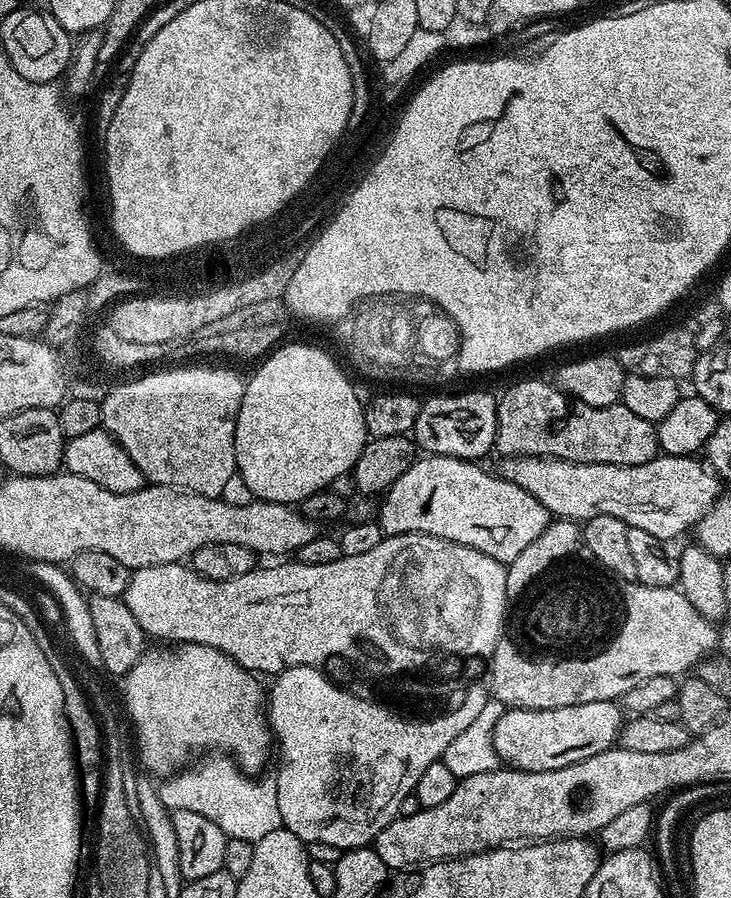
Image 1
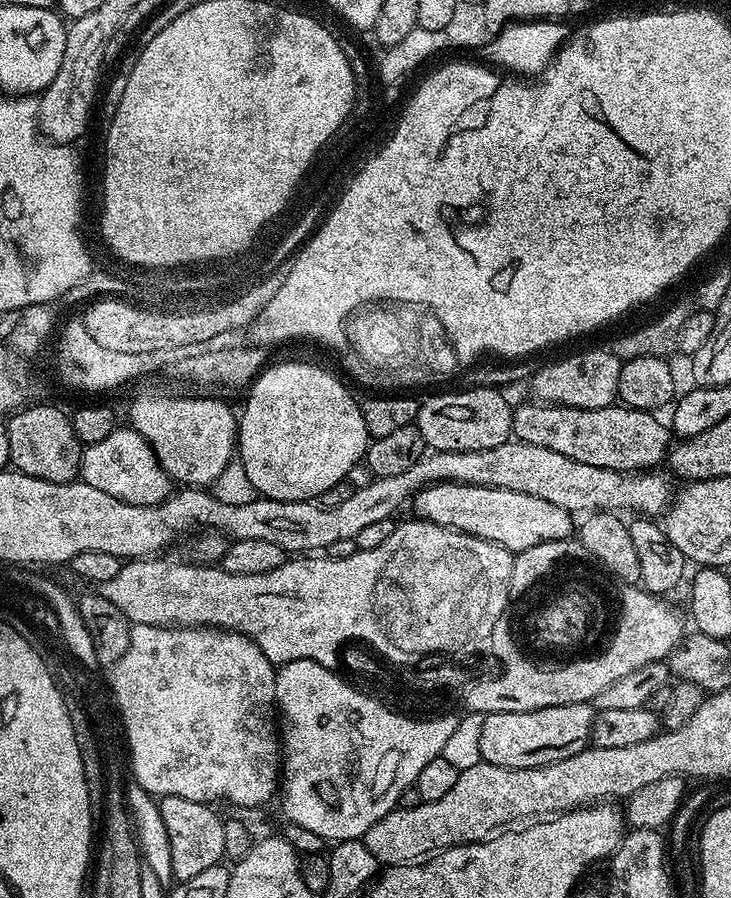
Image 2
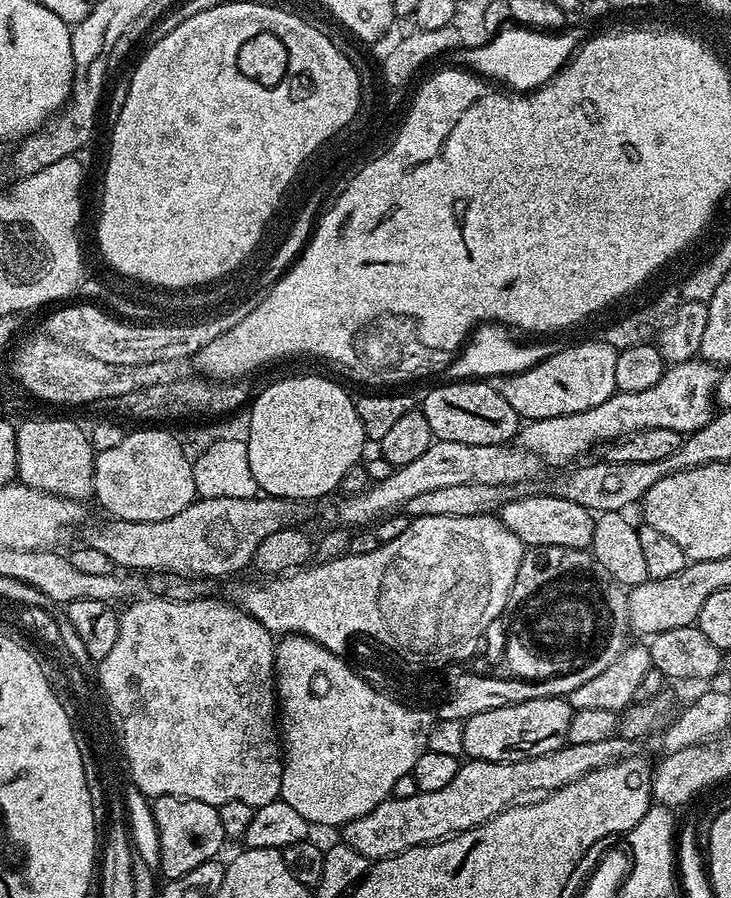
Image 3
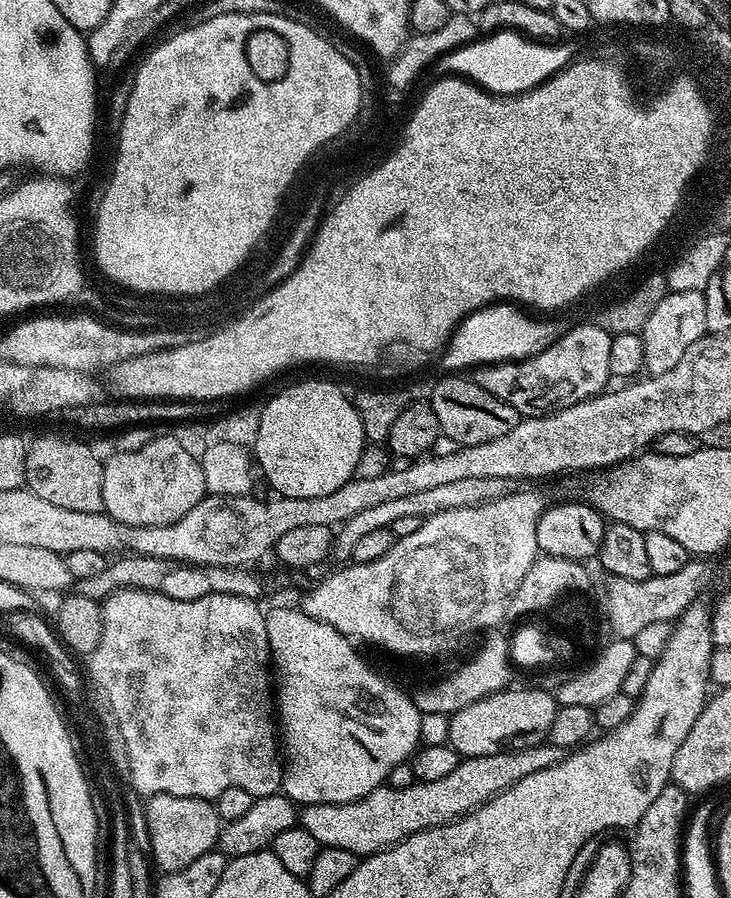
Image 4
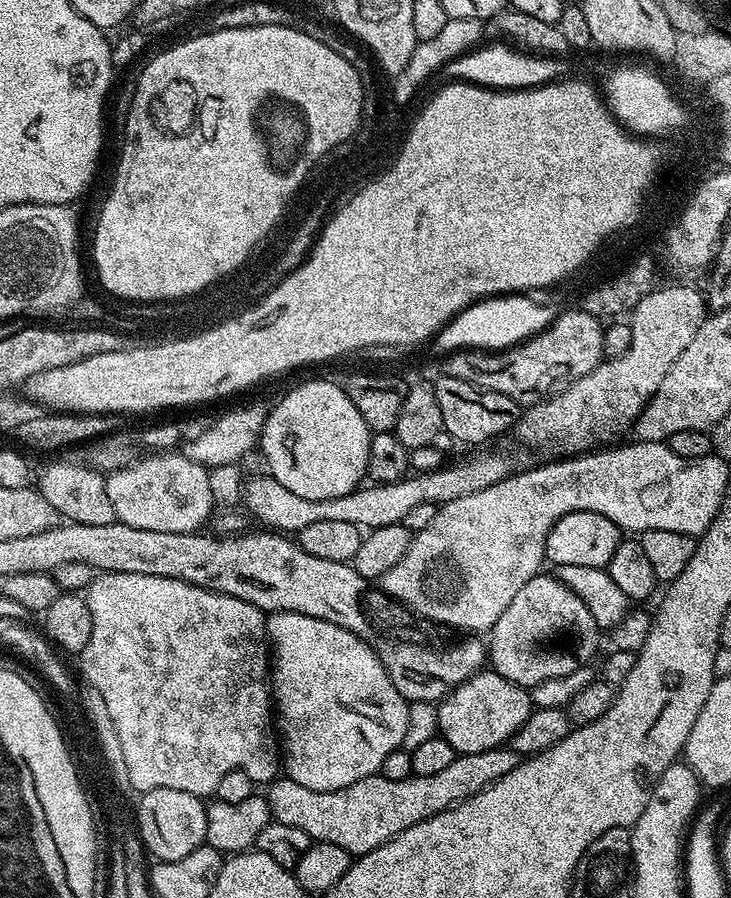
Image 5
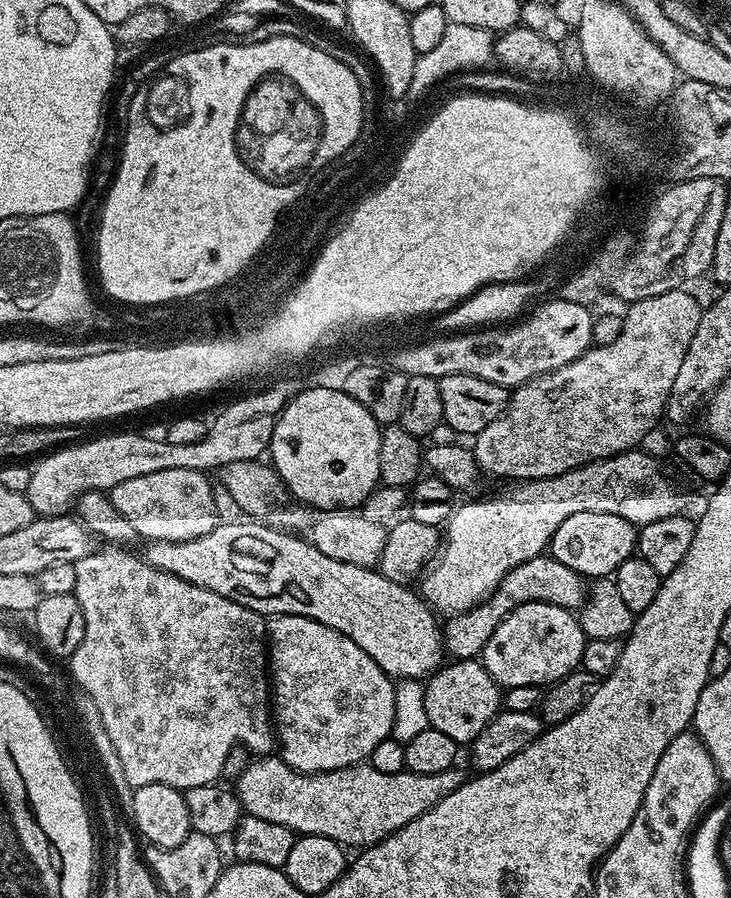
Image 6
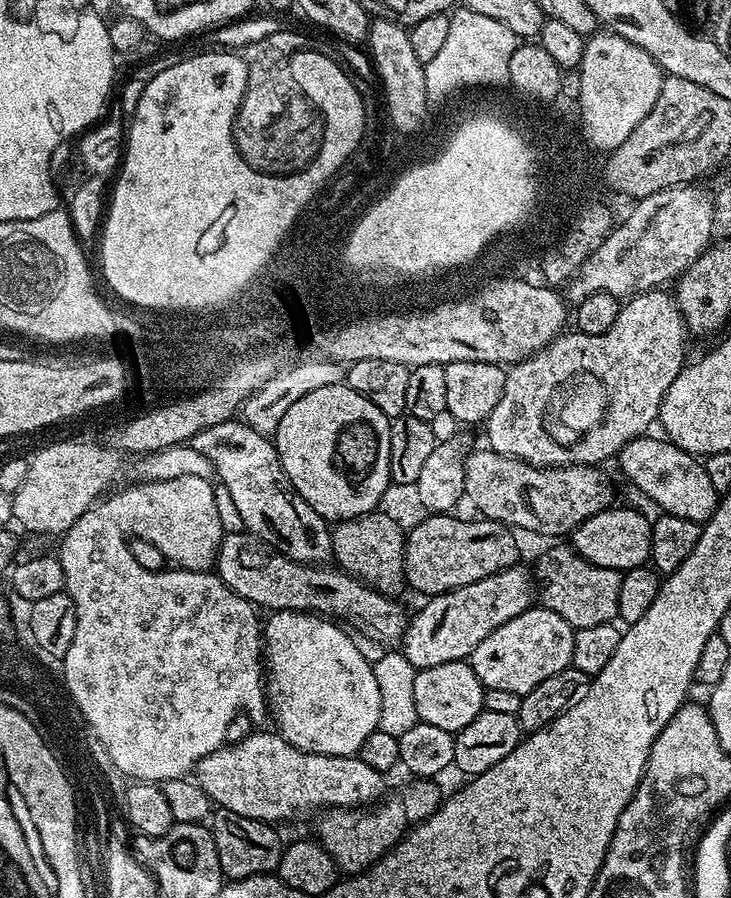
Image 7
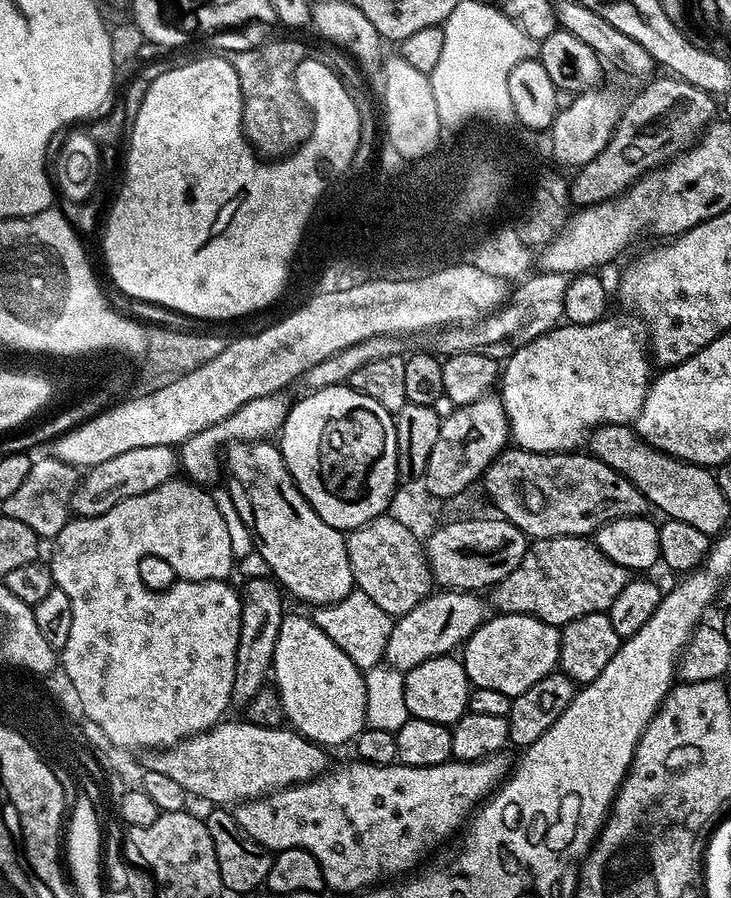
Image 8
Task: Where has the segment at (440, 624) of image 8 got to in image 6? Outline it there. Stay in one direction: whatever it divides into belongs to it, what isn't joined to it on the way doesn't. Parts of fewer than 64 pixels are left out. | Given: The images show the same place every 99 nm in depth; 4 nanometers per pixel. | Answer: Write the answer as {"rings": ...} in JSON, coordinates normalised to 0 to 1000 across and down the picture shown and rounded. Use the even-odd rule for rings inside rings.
{"rings":[[[752,617],[732,619],[714,630],[698,635],[692,644],[674,659],[668,663],[661,673],[648,675],[636,682],[622,683],[621,688],[613,688],[605,695],[605,716],[614,732],[627,735],[644,735],[655,732],[657,725],[665,719],[670,706],[681,702],[687,688],[698,684],[710,673],[720,670],[747,670],[758,675],[769,675],[792,679],[799,676],[802,667],[802,646],[793,638],[780,635],[780,630],[769,630]]]}

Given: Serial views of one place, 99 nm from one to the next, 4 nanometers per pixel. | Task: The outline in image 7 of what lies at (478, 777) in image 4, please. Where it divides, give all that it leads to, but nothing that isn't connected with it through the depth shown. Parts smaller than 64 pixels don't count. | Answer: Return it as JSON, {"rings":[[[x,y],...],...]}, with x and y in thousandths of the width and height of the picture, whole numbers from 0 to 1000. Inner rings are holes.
{"rings":[[[346,814],[334,825],[324,829],[308,827],[305,833],[282,840],[282,844],[271,847],[265,856],[268,872],[282,880],[295,900],[320,902],[320,906],[331,906],[331,911],[347,911],[363,915],[378,913],[399,913],[404,909],[416,909],[420,904],[451,900],[486,900],[503,898],[527,885],[527,865],[517,857],[501,853],[491,841],[447,842],[415,837],[397,826],[391,826],[376,814]]]}

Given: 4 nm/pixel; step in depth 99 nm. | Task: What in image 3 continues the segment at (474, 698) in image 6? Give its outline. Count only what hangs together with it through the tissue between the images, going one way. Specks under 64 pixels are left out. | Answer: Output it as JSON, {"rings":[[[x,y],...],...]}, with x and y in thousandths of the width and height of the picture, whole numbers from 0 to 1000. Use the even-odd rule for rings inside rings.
{"rings":[[[748,775],[648,795],[635,803],[635,842],[640,846],[665,849],[714,849],[720,844],[736,844],[736,840],[752,840],[752,835],[763,835],[777,827],[784,792],[773,776]]]}

